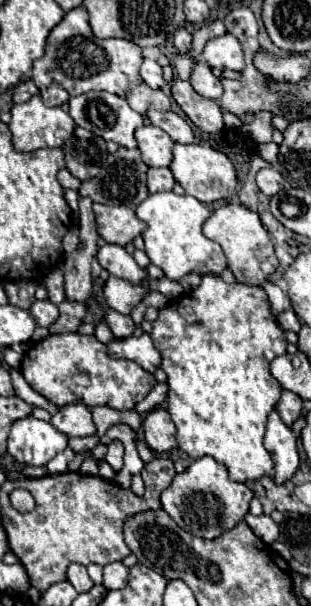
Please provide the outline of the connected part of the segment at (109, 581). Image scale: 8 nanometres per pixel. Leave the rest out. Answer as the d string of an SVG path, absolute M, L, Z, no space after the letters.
M112 562L104 566L104 586L108 590L124 588L128 580L128 568L122 562Z

